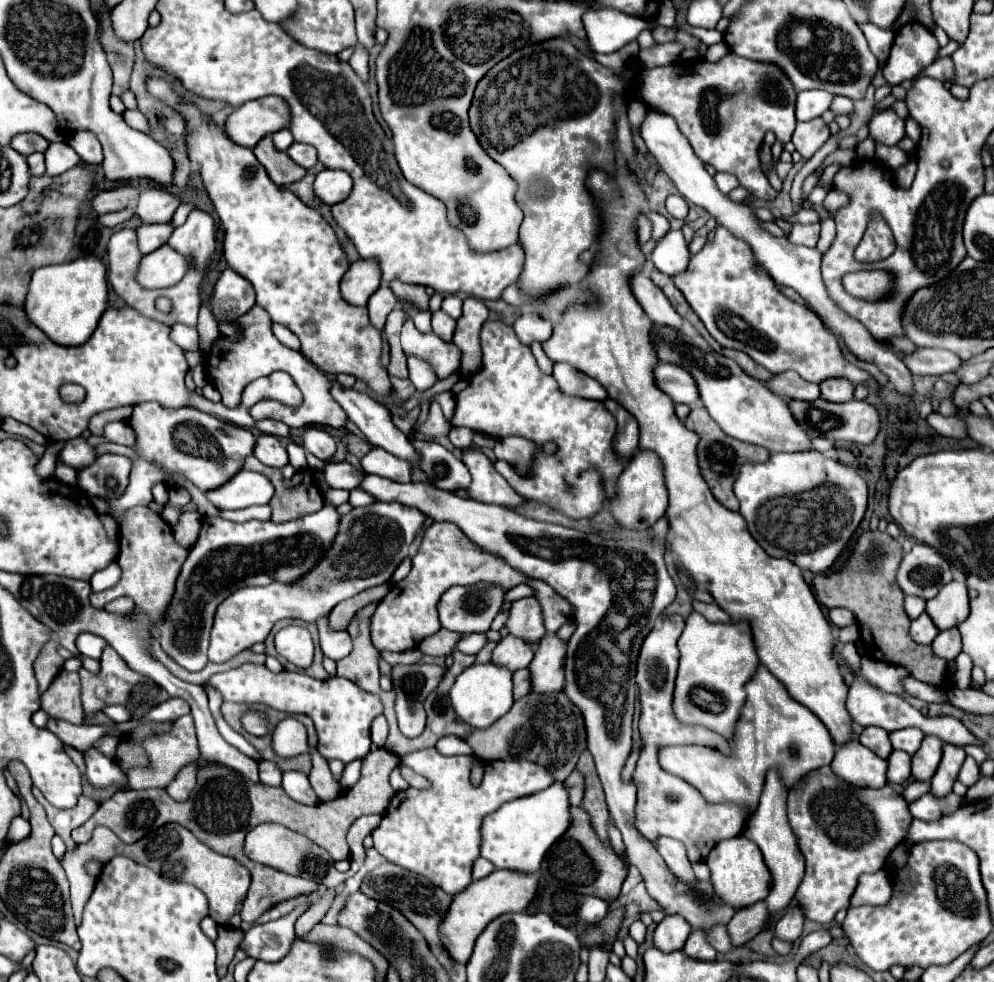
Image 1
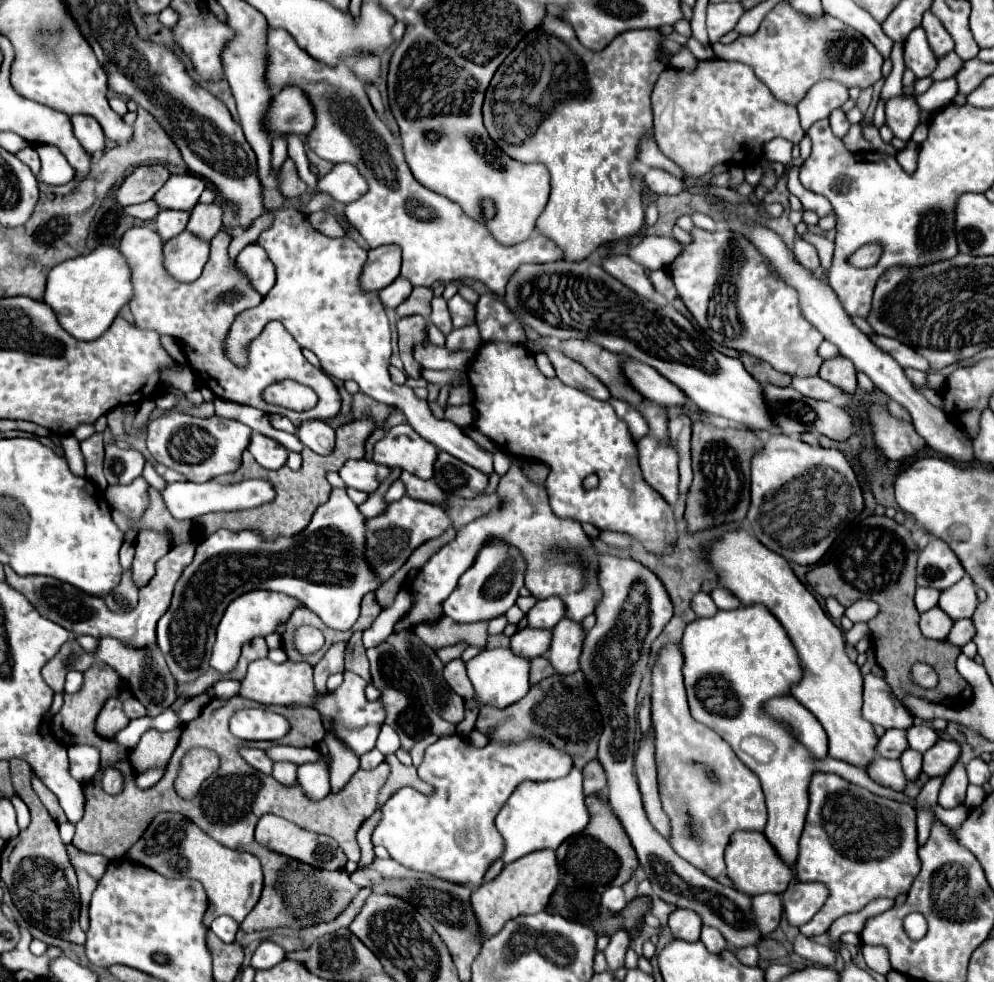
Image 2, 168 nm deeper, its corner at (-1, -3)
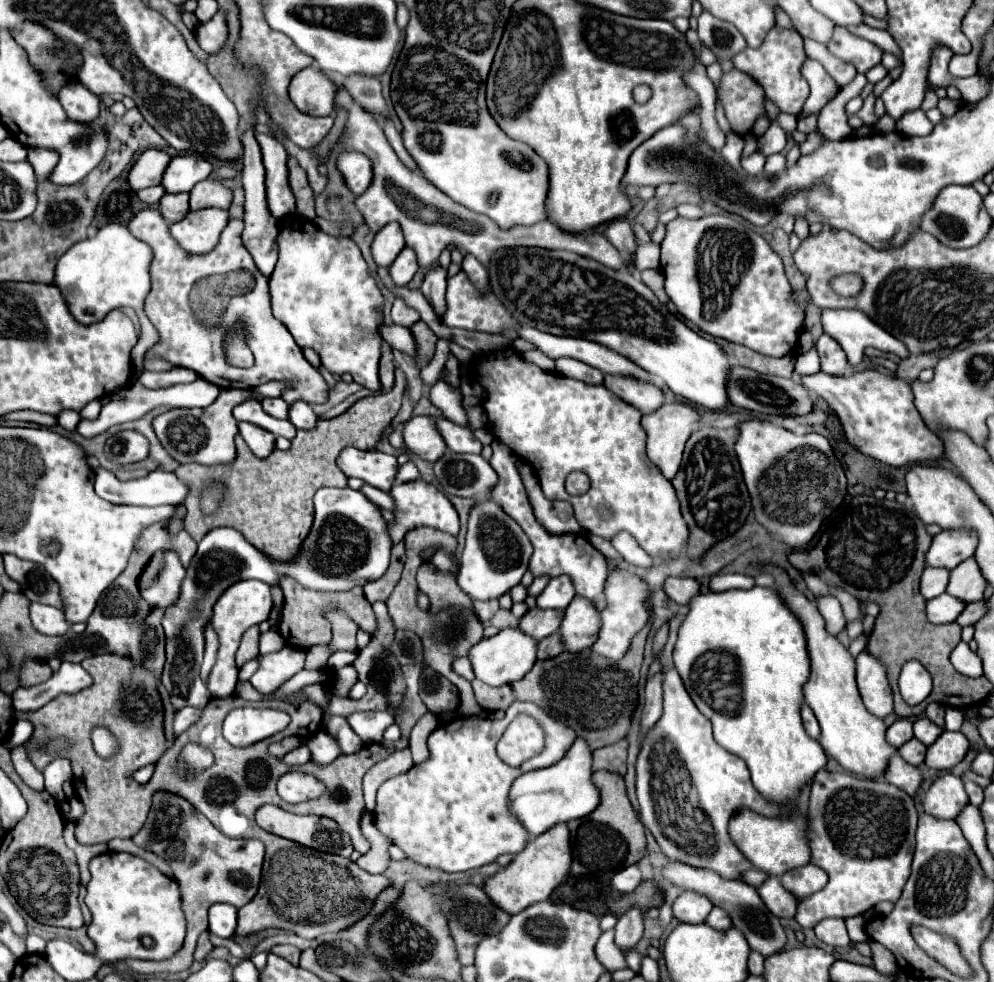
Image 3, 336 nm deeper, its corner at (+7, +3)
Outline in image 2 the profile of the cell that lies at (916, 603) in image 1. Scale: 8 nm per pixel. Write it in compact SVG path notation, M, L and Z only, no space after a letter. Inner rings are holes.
M920 586L916 590L916 608L918 612L926 612L930 608L934 608L938 604L938 598L940 598L940 590L932 590L930 586Z

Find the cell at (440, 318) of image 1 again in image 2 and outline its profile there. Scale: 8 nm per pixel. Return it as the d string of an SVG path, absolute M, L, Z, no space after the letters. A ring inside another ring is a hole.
M436 296L432 300L432 314L430 314L430 322L434 326L438 326L444 334L452 332L452 320L450 320L450 312L446 306L446 300L442 296Z

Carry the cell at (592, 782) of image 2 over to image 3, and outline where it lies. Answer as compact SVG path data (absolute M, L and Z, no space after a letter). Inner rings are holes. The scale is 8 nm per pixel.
M620 740L616 744L594 750L592 770L594 772L596 770L608 770L608 772L614 772L618 776L624 776L626 774L626 748L628 748L628 742Z

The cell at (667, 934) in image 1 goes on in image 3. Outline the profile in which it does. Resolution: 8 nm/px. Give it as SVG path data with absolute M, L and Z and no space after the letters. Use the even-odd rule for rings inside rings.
M696 892L680 894L674 900L674 904L672 904L674 918L678 922L686 922L686 924L700 924L700 922L704 922L710 910L712 910L712 904L708 904L706 896L700 896Z

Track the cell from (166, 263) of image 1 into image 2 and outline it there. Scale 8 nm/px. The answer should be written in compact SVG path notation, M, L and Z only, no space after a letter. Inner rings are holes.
M184 230L164 244L164 266L180 282L192 282L208 262L210 242Z

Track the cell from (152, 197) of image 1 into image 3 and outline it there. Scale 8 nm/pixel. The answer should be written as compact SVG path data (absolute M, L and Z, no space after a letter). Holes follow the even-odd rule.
M196 154L176 156L170 160L164 176L162 186L166 192L190 192L190 188L204 178L208 178L212 172L212 164Z

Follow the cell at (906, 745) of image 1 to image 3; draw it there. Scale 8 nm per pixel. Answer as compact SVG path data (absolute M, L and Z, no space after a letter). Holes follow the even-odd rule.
M918 718L914 722L914 738L918 738L926 746L930 746L940 734L942 734L942 730L928 718Z

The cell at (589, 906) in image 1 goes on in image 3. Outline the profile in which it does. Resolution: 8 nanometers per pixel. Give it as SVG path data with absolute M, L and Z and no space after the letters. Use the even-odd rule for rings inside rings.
M628 866L620 872L614 874L612 878L612 888L626 894L626 892L632 892L636 886L640 884L640 870L638 866Z

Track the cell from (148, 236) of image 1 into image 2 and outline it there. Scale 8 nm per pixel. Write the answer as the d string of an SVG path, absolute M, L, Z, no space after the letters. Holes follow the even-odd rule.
M160 210L160 214L156 216L156 232L166 242L186 228L188 218L190 212L184 210Z

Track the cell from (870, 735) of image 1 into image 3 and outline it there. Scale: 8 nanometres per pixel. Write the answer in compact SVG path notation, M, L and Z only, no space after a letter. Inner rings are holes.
M898 718L888 730L886 730L886 742L894 748L900 748L904 742L912 738L912 722Z

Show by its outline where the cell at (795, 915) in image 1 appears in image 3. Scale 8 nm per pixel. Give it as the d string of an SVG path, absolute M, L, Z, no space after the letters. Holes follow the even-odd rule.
M806 864L806 866L794 868L792 872L786 872L784 876L780 876L780 882L798 902L802 902L816 890L822 890L828 882L828 876L824 870L812 864Z

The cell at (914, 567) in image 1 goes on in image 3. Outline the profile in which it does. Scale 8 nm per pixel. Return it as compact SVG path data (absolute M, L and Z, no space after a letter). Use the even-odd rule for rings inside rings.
M942 530L932 538L932 546L926 552L926 566L952 570L976 550L976 536L970 532Z

